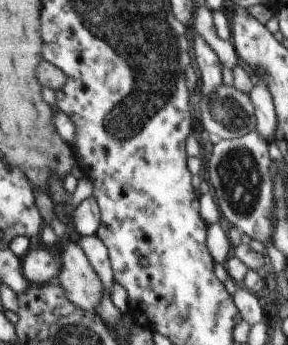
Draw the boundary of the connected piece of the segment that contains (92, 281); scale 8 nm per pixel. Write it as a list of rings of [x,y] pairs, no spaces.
[[[75,240],[64,247],[62,268],[57,283],[63,286],[66,296],[81,309],[93,310],[101,303],[103,284],[91,267],[85,252]]]

